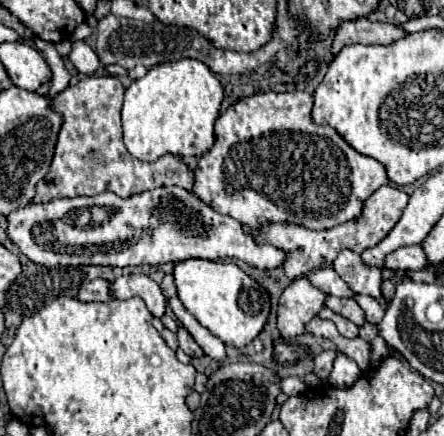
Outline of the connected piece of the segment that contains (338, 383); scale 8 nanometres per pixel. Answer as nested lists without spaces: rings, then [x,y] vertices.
[[[340,354],[334,360],[334,368],[326,382],[334,388],[350,388],[360,378],[360,374],[362,374],[362,370],[358,368],[358,364],[352,358],[348,358],[346,354]]]

